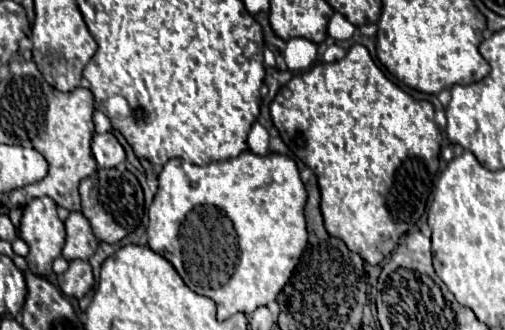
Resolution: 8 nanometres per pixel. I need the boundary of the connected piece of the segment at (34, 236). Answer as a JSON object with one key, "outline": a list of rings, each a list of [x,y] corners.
{"outline":[[[35,198],[25,206],[19,238],[29,246],[27,262],[33,274],[47,276],[51,274],[51,264],[61,256],[65,244],[65,226],[57,216],[57,204],[47,198]]]}

